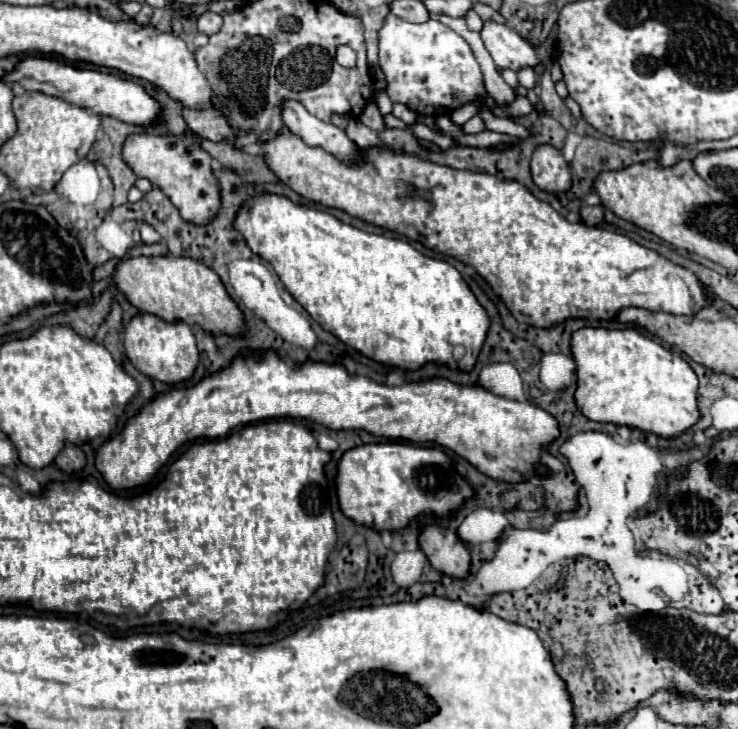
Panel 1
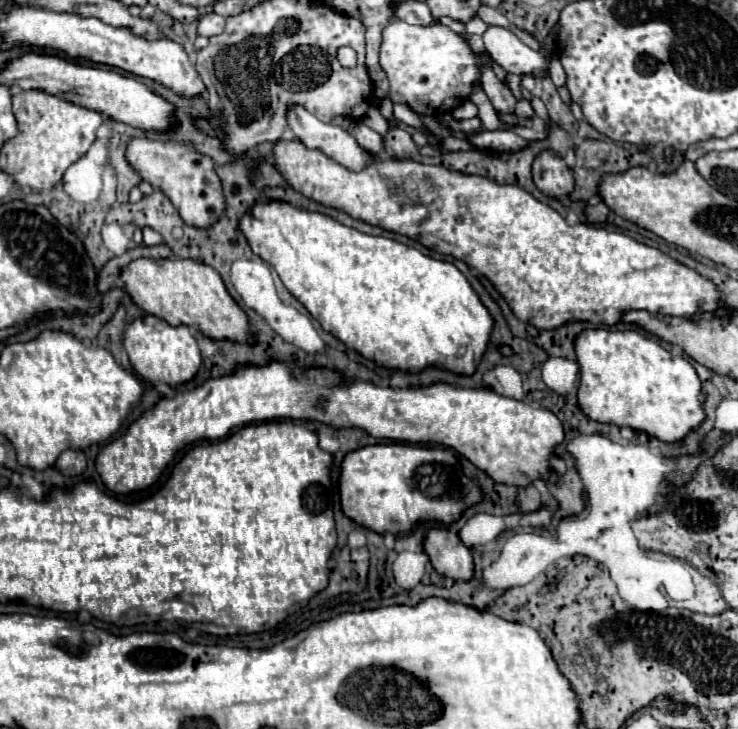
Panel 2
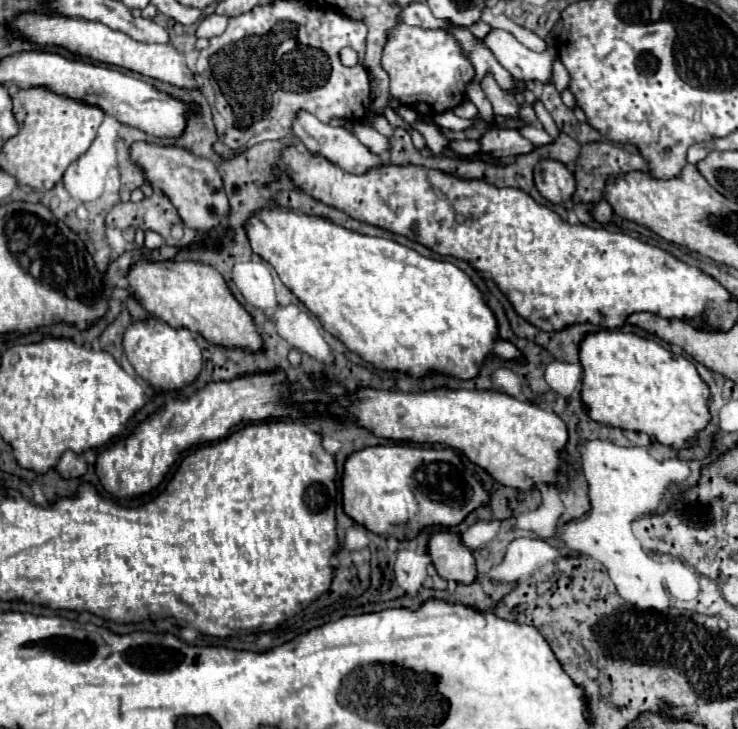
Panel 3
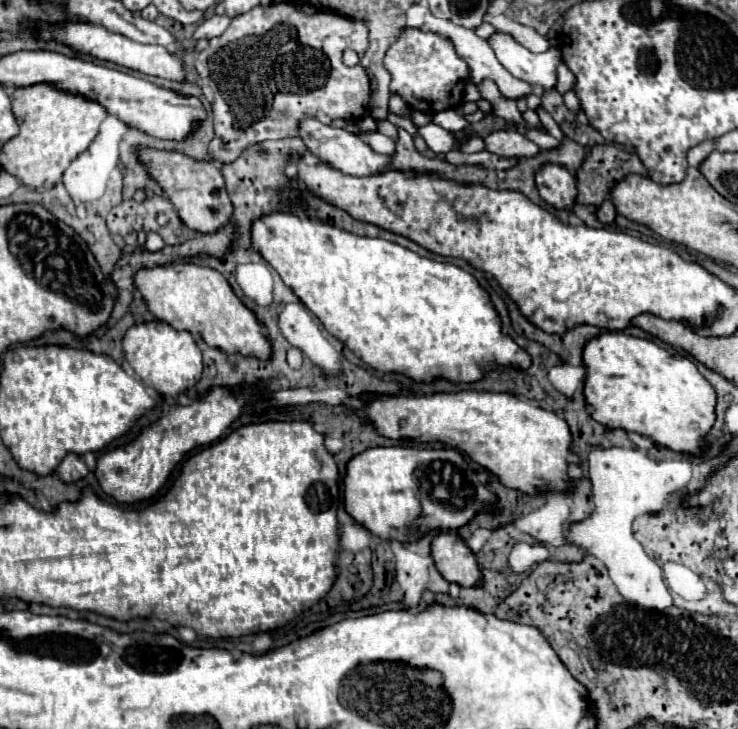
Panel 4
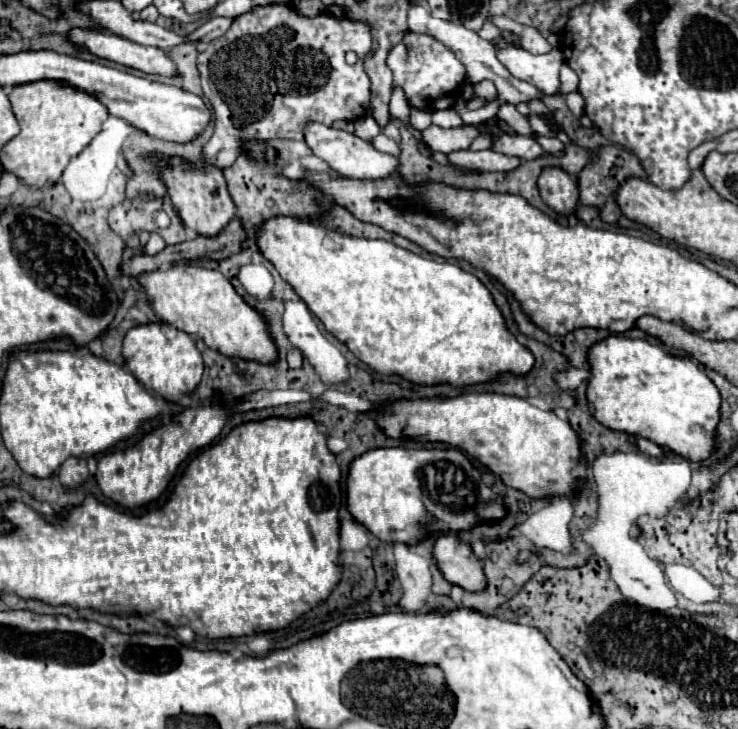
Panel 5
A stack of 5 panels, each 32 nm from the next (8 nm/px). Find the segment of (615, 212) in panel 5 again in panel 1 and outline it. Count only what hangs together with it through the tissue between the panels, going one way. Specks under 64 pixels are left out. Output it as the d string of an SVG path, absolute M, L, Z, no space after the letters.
M602 204L600 206L582 206L580 218L582 218L582 222L586 222L590 226L596 226L598 222L604 220L604 206Z

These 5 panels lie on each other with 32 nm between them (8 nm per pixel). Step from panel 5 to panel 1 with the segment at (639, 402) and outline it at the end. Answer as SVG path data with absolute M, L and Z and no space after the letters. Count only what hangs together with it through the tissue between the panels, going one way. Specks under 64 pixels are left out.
M582 328L572 334L572 356L576 362L576 404L580 412L596 422L610 422L616 426L630 426L642 432L652 432L660 438L676 438L700 420L698 410L698 378L690 364L666 350L652 338L626 328Z

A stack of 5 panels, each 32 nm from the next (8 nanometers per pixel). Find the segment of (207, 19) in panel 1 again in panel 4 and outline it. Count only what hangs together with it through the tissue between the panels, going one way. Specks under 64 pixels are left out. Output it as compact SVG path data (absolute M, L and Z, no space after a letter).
M212 16L212 18L208 18L208 20L204 20L198 28L196 28L196 32L194 32L194 40L200 40L200 38L204 38L204 40L210 40L210 38L216 38L216 36L220 36L226 28L228 28L228 24L230 24L230 18L228 16Z

